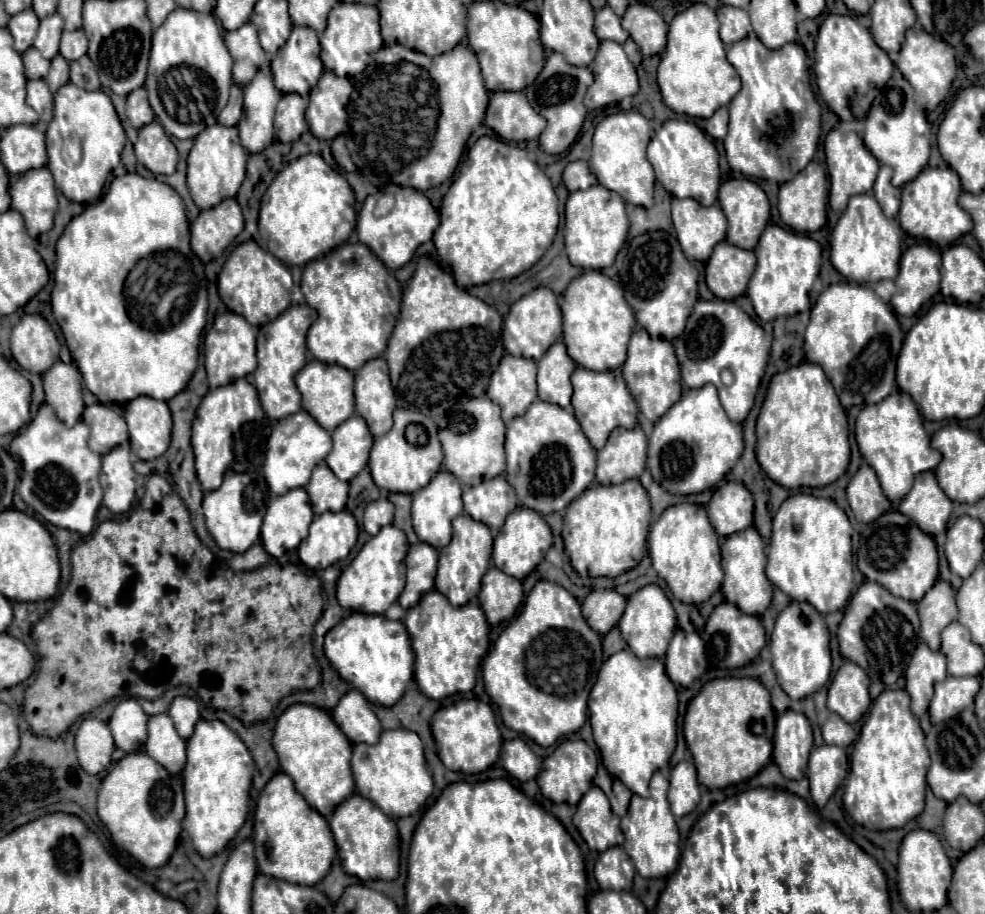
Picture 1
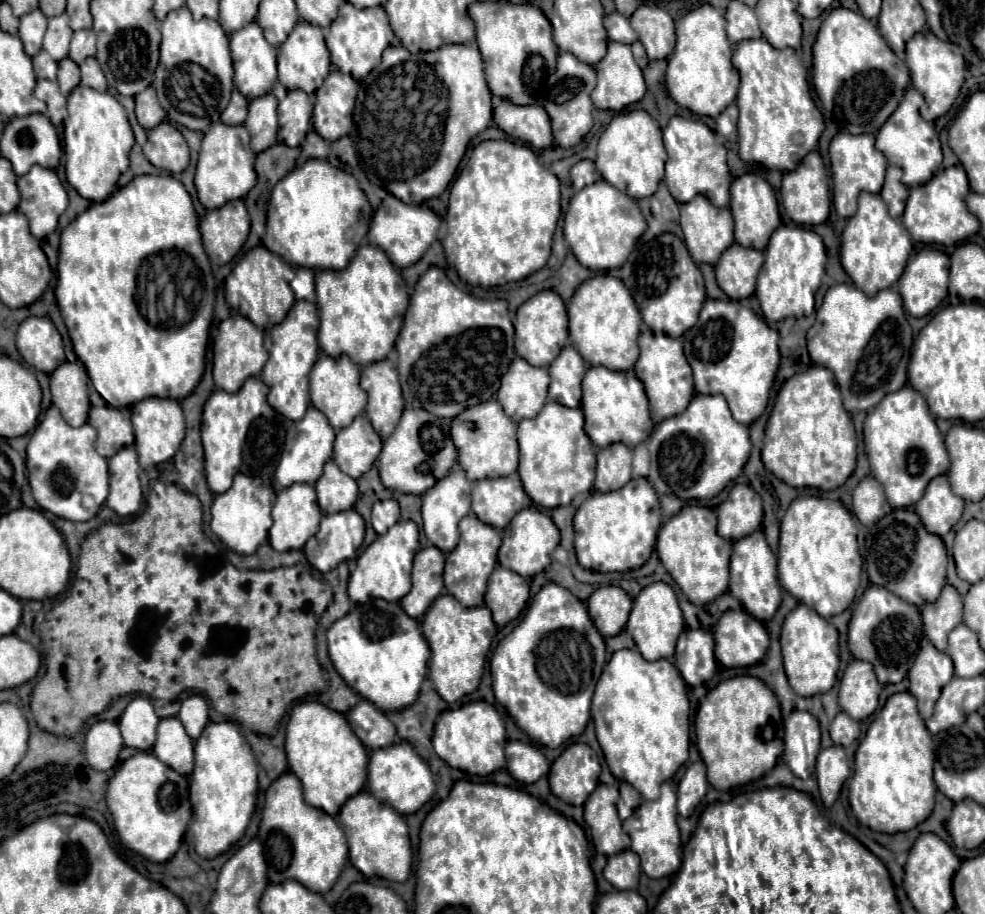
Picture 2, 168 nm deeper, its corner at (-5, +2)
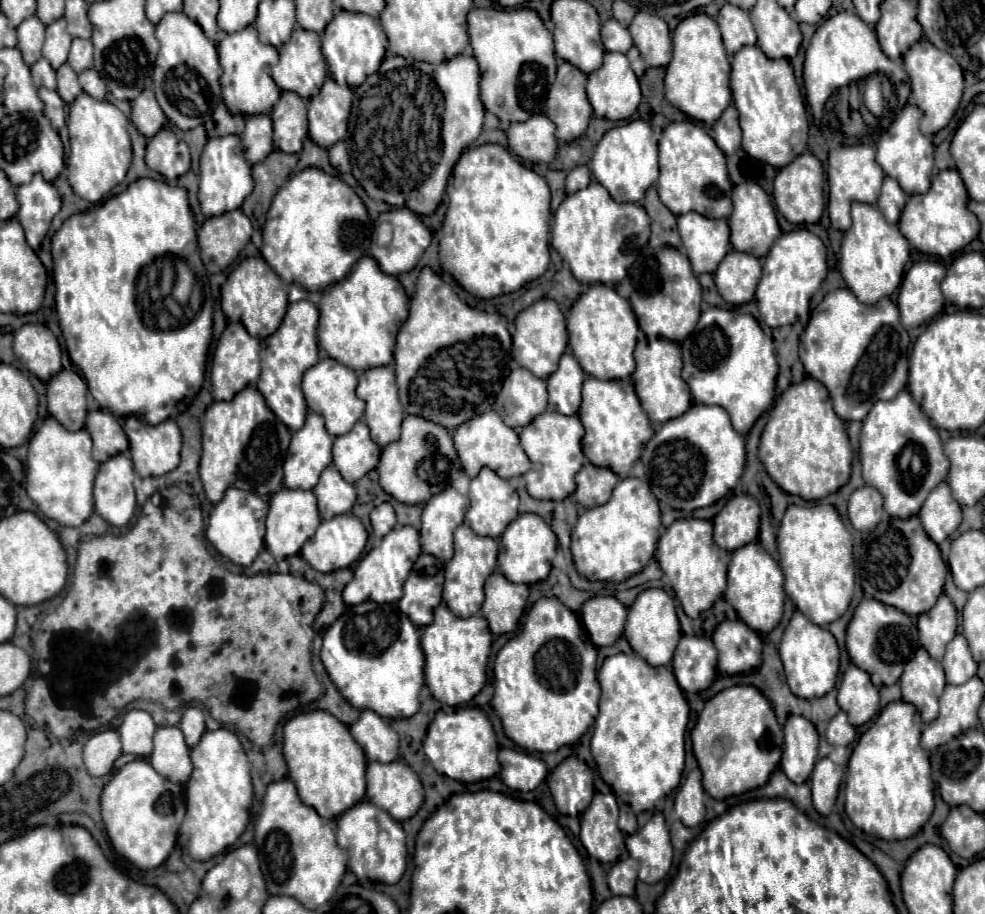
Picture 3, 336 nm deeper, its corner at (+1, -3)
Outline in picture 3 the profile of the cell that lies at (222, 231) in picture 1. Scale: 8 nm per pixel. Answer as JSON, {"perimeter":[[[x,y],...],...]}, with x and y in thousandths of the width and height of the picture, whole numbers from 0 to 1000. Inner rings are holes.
{"perimeter":[[[245,229],[222,237],[212,237],[200,253],[206,290],[212,299],[222,299],[235,290],[255,261],[255,242]]]}

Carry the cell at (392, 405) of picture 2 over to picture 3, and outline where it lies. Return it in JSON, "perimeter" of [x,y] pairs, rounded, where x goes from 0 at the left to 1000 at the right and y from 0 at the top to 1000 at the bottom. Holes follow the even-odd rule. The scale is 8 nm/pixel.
{"perimeter":[[[391,399],[391,402],[381,402],[375,406],[369,406],[364,410],[364,421],[362,421],[362,432],[371,439],[371,463],[377,469],[379,482],[385,489],[391,489],[393,485],[403,482],[405,478],[405,467],[411,456],[409,445],[403,434],[403,419],[401,419],[401,402]]]}

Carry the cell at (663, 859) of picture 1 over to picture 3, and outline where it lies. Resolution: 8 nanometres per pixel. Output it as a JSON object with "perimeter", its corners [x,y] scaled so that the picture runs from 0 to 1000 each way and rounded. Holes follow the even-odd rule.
{"perimeter":[[[673,889],[663,894],[647,911],[635,916],[637,931],[649,942],[649,962],[655,966],[671,964],[683,944],[683,927]]]}

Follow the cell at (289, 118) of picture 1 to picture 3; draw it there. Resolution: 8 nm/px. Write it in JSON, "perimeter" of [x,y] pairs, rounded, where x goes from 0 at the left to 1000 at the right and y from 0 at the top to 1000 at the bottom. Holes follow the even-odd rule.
{"perimeter":[[[287,100],[275,121],[277,154],[287,167],[304,167],[306,154],[312,148],[312,115],[297,100]]]}

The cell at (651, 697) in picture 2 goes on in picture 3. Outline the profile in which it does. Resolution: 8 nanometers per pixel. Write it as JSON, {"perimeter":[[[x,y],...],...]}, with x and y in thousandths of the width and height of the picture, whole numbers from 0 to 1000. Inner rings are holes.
{"perimeter":[[[635,714],[616,719],[606,736],[606,745],[610,749],[610,767],[599,815],[606,836],[603,857],[610,851],[620,862],[619,868],[612,870],[626,876],[626,896],[630,879],[639,879],[645,889],[663,887],[667,876],[681,868],[691,854],[691,844],[695,837],[693,809],[699,789],[699,771],[693,763],[693,756],[677,730],[661,730],[649,717]]]}

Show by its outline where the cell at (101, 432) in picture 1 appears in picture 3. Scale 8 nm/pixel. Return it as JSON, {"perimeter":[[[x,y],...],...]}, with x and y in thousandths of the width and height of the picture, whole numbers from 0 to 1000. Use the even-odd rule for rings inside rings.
{"perimeter":[[[92,450],[88,454],[86,469],[94,480],[94,502],[101,507],[131,491],[131,482],[125,467],[111,450]]]}

